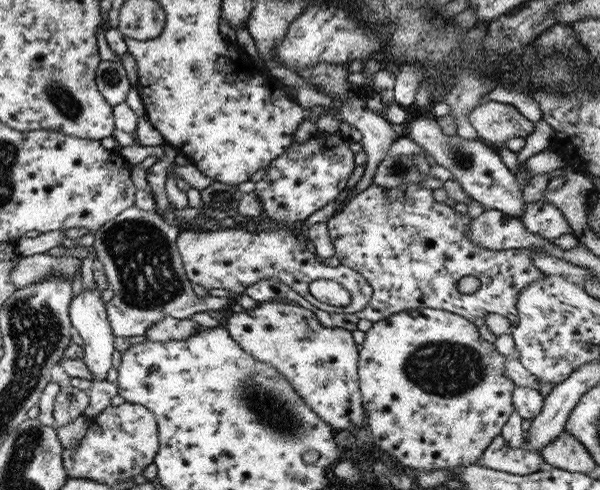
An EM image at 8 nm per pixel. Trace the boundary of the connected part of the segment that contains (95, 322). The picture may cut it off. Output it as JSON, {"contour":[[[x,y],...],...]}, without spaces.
{"contour":[[[94,285],[93,289],[82,289],[80,293],[78,293],[76,296],[72,297],[69,301],[69,307],[68,307],[68,313],[69,313],[69,321],[71,322],[71,326],[74,327],[82,338],[82,349],[84,350],[83,353],[81,353],[82,356],[82,363],[86,365],[86,369],[90,371],[90,381],[104,381],[106,379],[109,379],[112,376],[112,368],[111,368],[111,361],[110,357],[112,357],[112,353],[114,353],[114,345],[113,340],[114,336],[112,336],[112,330],[110,330],[109,326],[109,320],[106,317],[105,313],[105,306],[106,303],[104,303],[101,299],[101,293],[100,290],[97,290],[97,285]]]}

